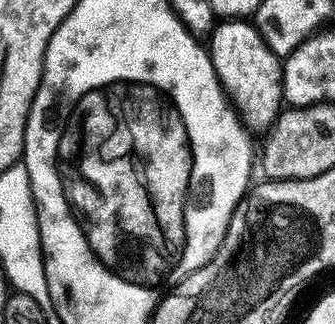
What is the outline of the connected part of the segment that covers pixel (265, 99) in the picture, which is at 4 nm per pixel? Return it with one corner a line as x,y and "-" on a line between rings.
245,19
222,20
211,34
207,52
213,58
218,82
244,128
268,130
283,108
283,65
256,28

